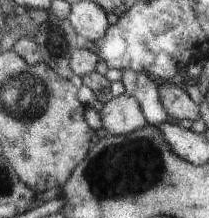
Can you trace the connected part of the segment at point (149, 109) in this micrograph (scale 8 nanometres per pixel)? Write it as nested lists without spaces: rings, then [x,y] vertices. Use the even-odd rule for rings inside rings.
[[[143,72],[138,74],[138,79],[136,79],[134,99],[136,99],[147,124],[158,127],[167,122],[168,115],[164,112],[160,102],[158,85]]]

